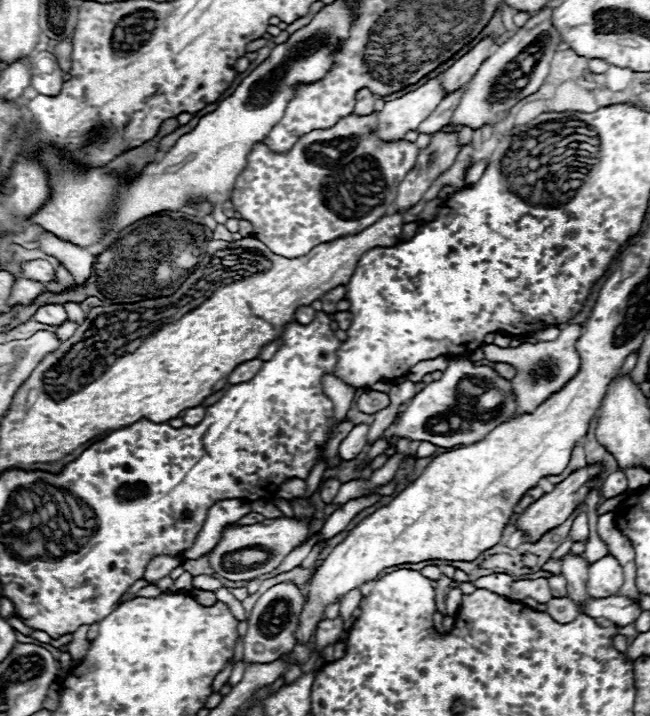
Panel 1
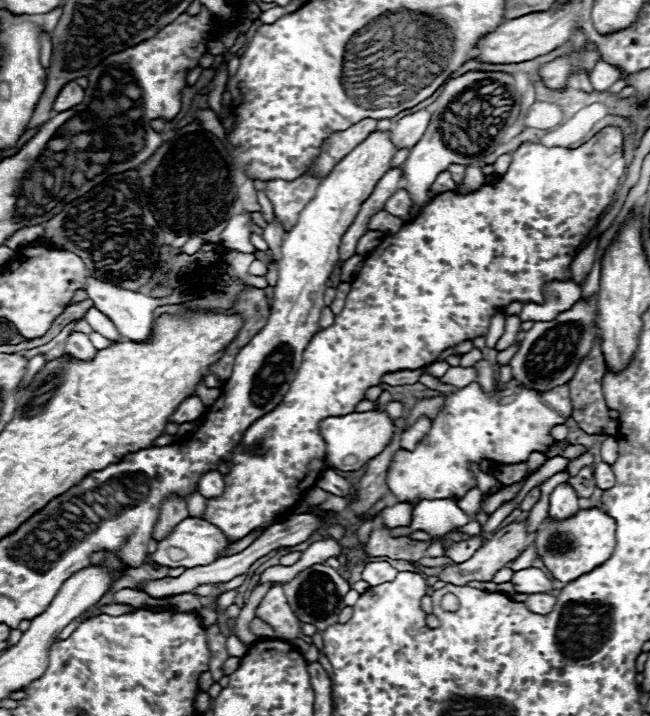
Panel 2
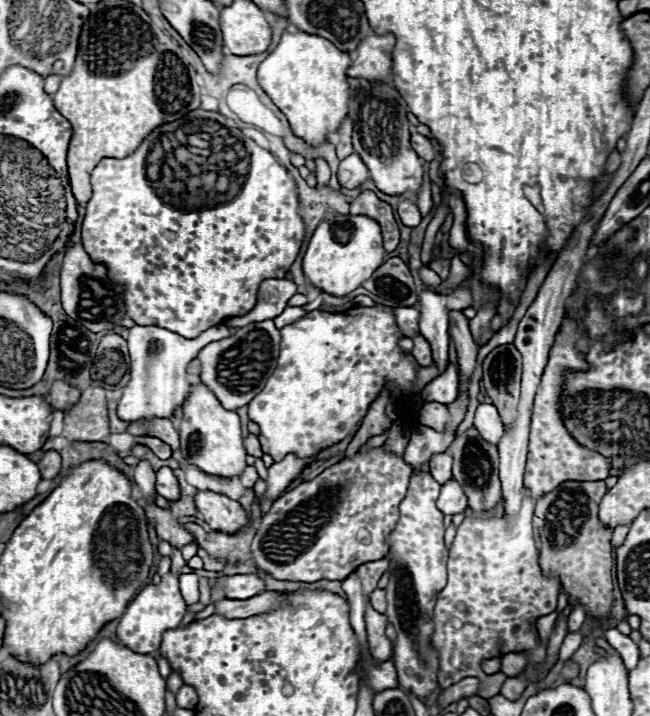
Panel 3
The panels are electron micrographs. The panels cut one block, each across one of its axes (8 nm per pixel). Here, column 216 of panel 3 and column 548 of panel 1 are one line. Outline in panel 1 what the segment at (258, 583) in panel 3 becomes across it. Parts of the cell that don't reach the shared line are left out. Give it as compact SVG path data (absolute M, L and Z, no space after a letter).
M562 574L558 576L550 576L548 578L548 584L550 584L550 592L554 598L566 598L568 596L568 590L566 590L566 578Z

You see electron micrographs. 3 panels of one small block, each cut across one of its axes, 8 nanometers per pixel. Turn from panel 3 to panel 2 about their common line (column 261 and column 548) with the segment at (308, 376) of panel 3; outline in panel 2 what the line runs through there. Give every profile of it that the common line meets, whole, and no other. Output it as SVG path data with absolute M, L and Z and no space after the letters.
M510 380L502 392L490 392L484 394L476 382L464 386L462 390L448 394L444 400L444 406L438 414L438 418L432 422L428 438L412 452L398 450L392 466L388 470L388 486L392 494L398 498L398 502L408 502L416 498L450 498L458 500L462 498L472 486L476 486L474 476L468 470L468 462L480 462L480 458L488 458L494 464L512 464L512 462L524 462L532 452L542 452L546 446L554 440L550 436L550 428L554 424L564 424L566 418L572 414L572 402L570 402L570 390L568 384L556 386L550 392L532 392L522 388L516 380Z

